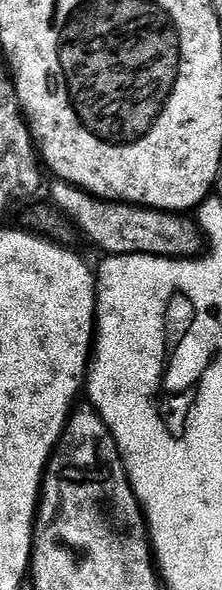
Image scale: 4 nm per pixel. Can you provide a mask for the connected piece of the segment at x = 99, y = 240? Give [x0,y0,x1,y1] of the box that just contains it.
[50,180,204,258]

